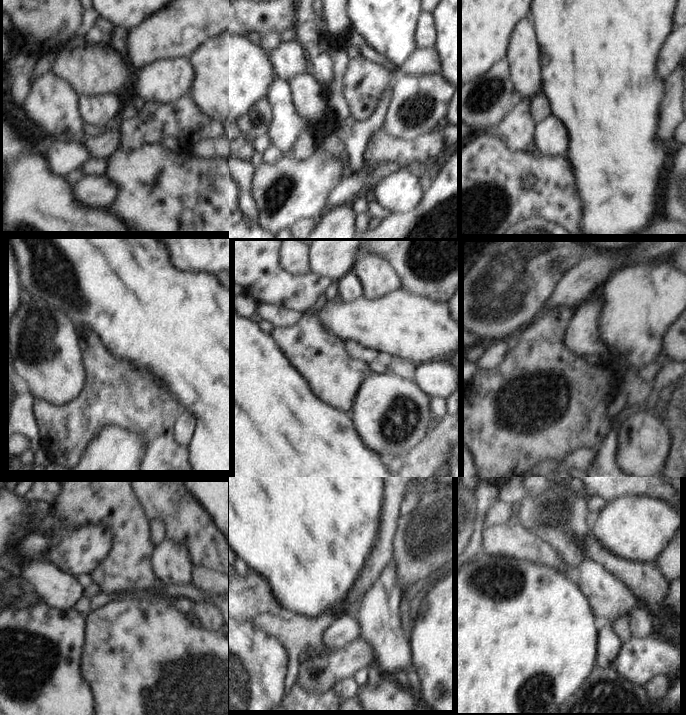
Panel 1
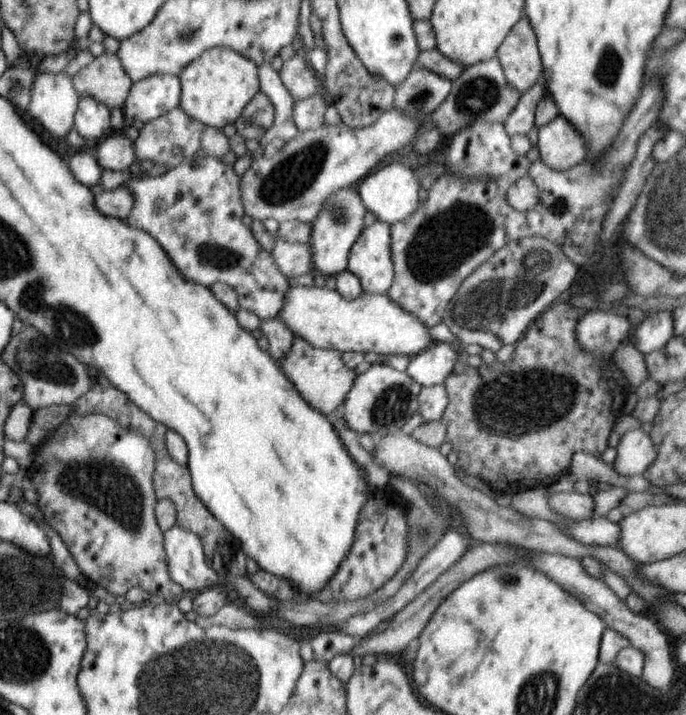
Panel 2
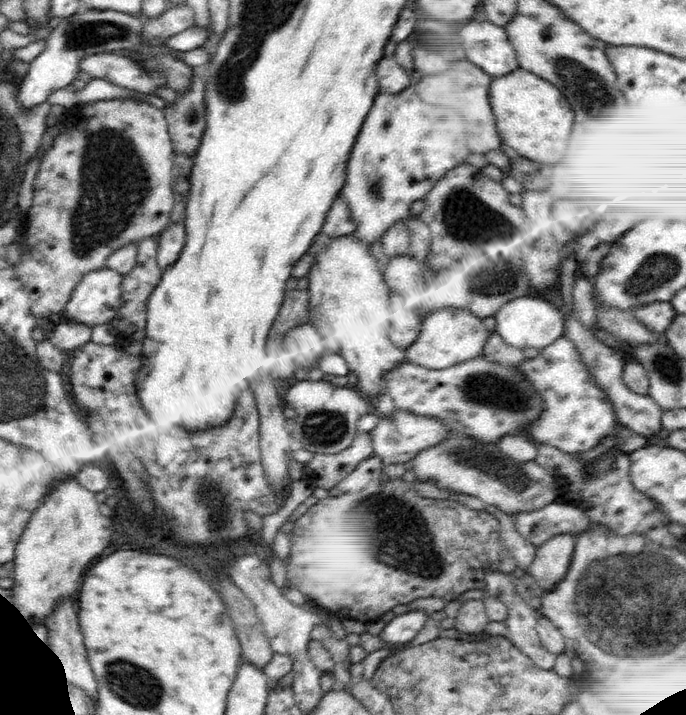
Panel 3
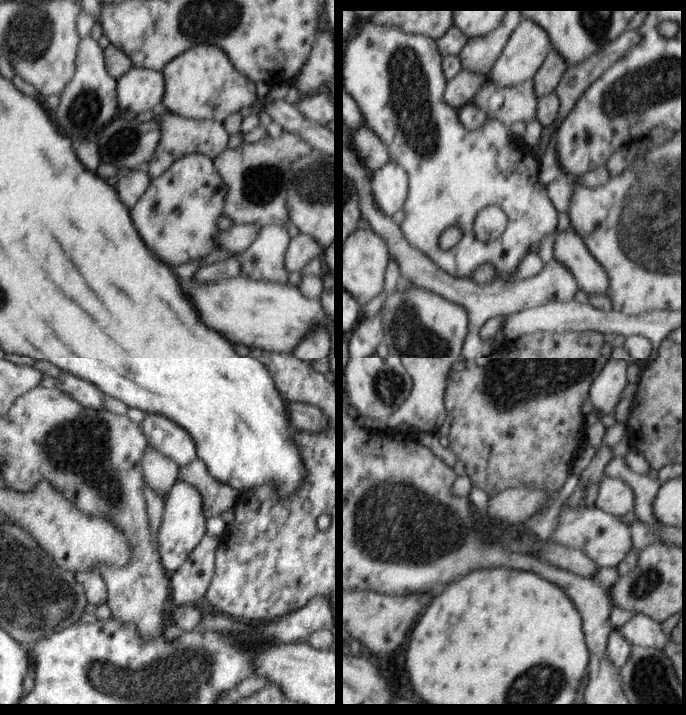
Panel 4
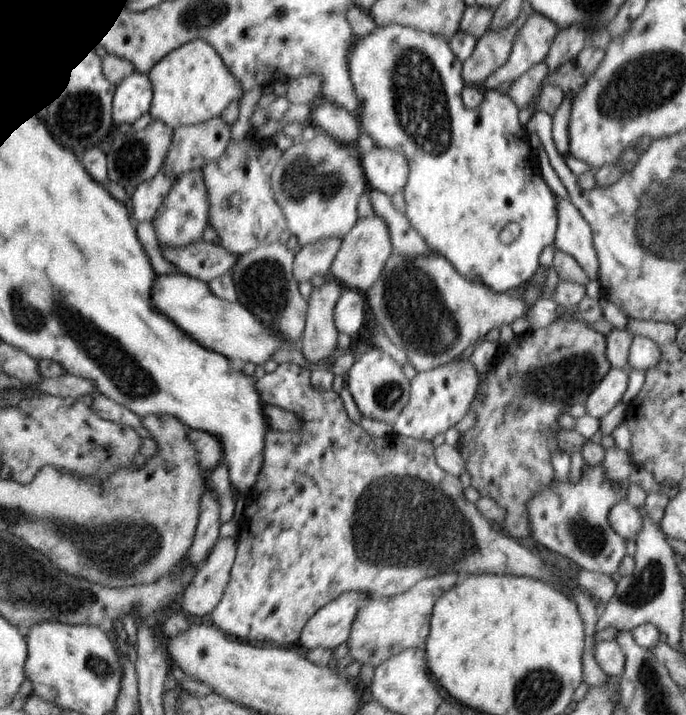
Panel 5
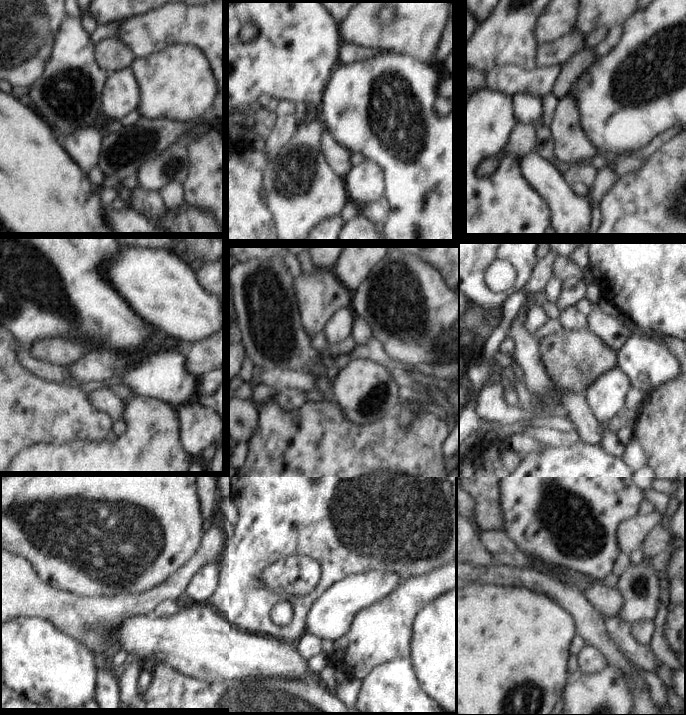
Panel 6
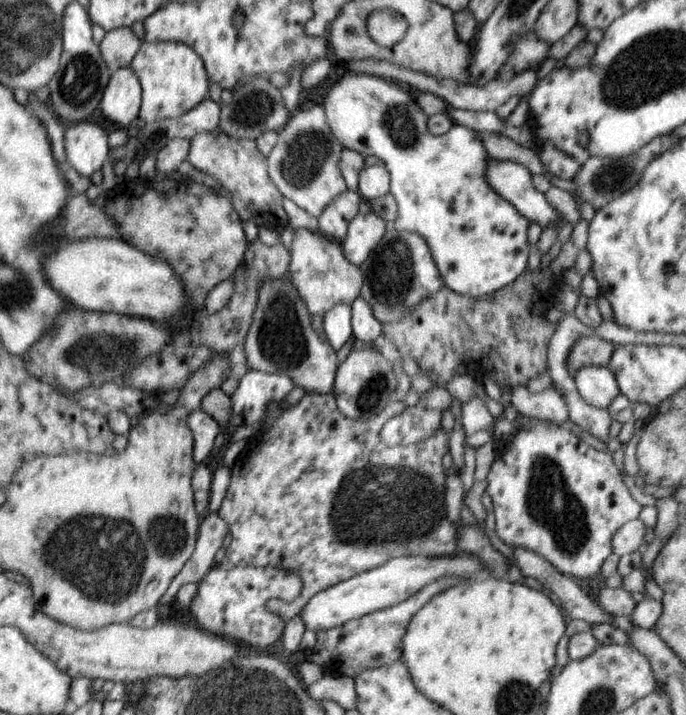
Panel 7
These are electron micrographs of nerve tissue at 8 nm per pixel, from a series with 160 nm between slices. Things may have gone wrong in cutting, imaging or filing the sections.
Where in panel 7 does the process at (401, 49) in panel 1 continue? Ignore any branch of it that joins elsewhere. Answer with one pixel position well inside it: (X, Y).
(477, 239)

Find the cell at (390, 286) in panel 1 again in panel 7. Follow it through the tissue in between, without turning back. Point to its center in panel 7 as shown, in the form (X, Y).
(368, 231)

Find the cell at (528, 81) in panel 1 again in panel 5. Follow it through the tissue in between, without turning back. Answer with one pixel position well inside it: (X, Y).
(533, 44)

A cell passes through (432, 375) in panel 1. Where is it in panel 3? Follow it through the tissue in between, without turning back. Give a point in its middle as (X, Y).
(398, 438)

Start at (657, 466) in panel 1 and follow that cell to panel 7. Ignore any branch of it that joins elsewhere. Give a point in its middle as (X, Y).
(599, 388)

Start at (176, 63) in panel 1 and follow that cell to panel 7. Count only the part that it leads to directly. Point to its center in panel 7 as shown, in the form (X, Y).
(122, 99)

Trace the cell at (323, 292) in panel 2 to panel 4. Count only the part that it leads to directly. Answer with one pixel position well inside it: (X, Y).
(275, 317)

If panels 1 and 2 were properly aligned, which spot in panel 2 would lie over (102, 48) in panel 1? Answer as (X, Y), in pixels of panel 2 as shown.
(99, 65)

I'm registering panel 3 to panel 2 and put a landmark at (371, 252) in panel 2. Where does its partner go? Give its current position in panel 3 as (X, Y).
(458, 334)

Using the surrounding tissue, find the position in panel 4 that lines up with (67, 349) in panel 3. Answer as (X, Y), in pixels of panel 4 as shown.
(205, 594)

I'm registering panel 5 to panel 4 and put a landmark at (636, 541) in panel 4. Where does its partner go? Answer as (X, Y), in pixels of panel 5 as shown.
(636, 554)

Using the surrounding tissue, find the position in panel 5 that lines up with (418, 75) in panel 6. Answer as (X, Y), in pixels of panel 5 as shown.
(441, 69)

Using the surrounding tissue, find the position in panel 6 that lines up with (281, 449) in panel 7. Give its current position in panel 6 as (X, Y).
(285, 450)

